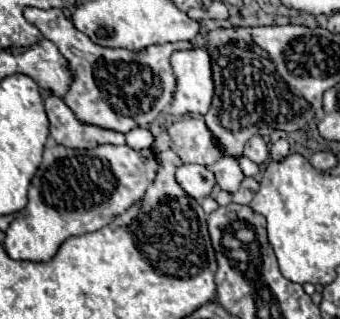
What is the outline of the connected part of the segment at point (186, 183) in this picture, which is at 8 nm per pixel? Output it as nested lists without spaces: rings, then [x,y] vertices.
[[[180,165],[176,181],[196,201],[208,197],[214,187],[214,175],[204,165]]]

